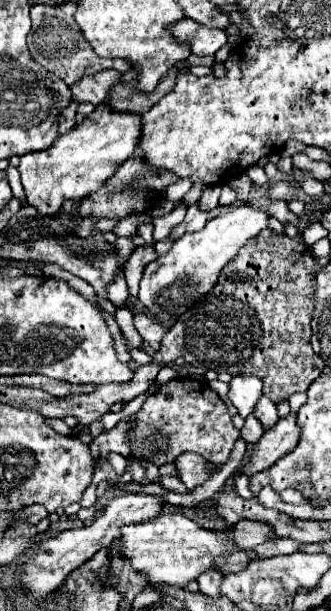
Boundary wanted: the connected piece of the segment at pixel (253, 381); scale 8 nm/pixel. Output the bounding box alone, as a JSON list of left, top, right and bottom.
[227,374,263,418]

